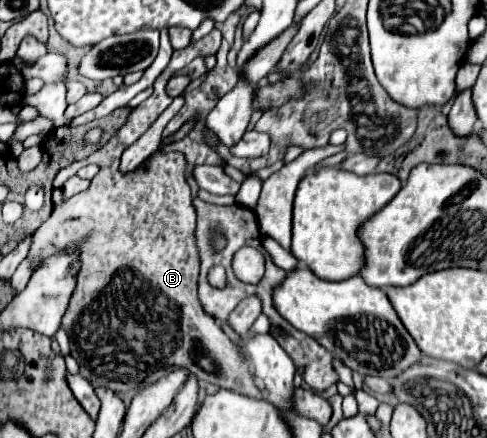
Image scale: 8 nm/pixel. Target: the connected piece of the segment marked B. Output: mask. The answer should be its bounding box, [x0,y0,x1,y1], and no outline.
[29,28,263,398]

